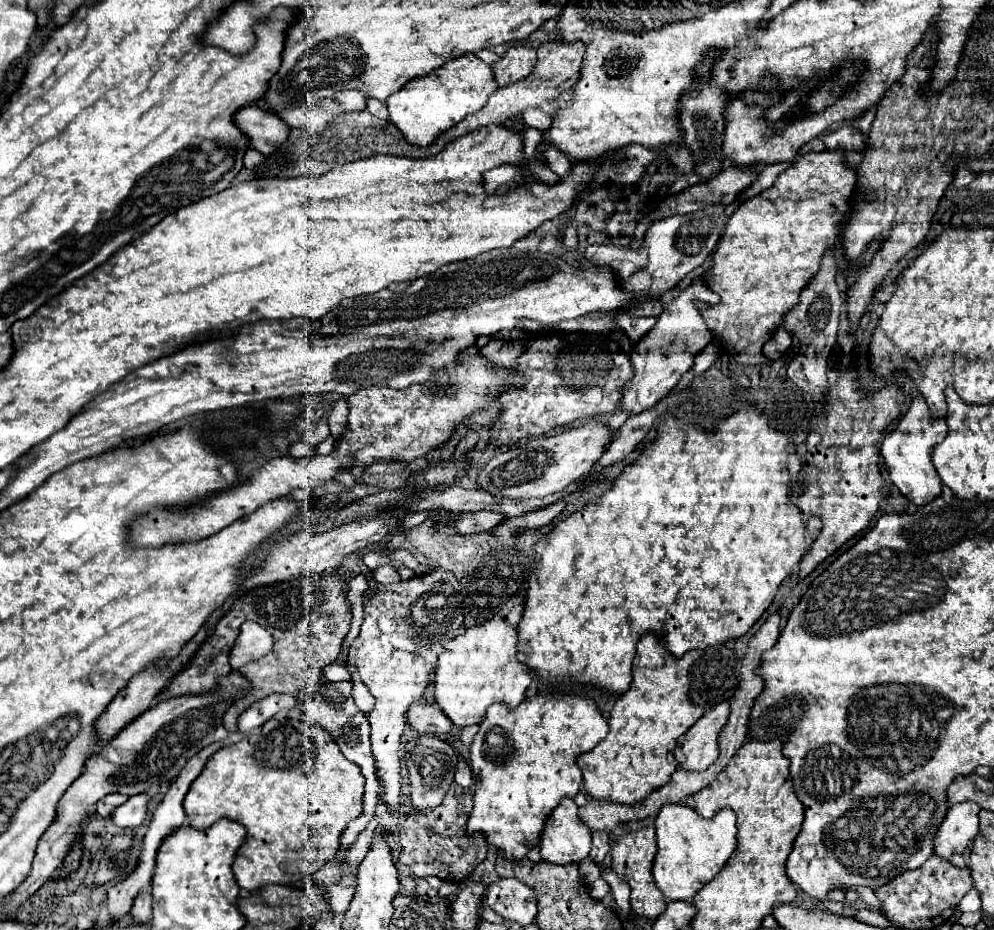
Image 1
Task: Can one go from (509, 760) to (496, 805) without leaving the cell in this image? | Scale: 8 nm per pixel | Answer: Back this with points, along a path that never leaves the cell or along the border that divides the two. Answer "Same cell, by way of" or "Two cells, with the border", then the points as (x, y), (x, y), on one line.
Same cell, by way of (518, 781), (504, 794)

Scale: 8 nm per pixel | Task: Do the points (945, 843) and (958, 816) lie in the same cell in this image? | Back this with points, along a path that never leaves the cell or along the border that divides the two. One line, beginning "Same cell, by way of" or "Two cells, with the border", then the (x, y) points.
Same cell, by way of (949, 830)

